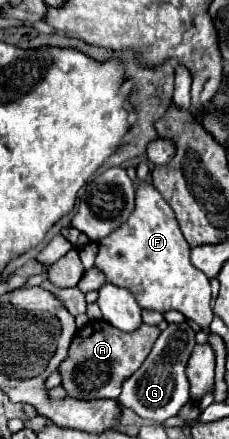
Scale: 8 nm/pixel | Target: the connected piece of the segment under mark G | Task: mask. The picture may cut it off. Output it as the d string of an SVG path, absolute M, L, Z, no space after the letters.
M169 323L165 331L157 337L151 353L143 361L143 365L125 379L119 395L119 403L131 411L135 411L143 419L151 419L155 423L163 423L169 417L175 417L179 409L191 399L189 395L189 379L185 379L185 367L189 355L195 347L195 331L187 323Z

